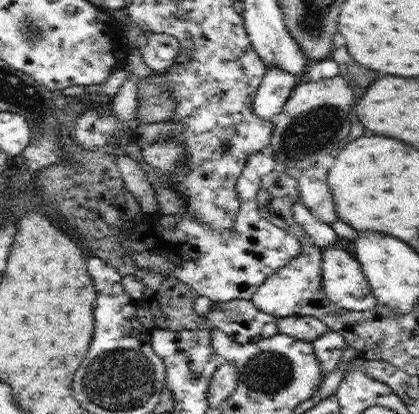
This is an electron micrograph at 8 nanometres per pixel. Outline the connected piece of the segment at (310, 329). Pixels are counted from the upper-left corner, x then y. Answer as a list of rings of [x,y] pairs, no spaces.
[[[298,315],[278,317],[278,329],[280,334],[286,334],[306,342],[314,342],[330,330],[325,322],[314,316]]]

